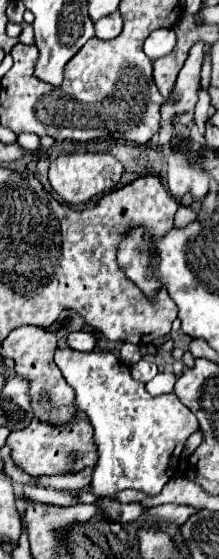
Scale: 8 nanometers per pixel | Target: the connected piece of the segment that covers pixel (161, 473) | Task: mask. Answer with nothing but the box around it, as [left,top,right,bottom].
[55,347,199,521]

